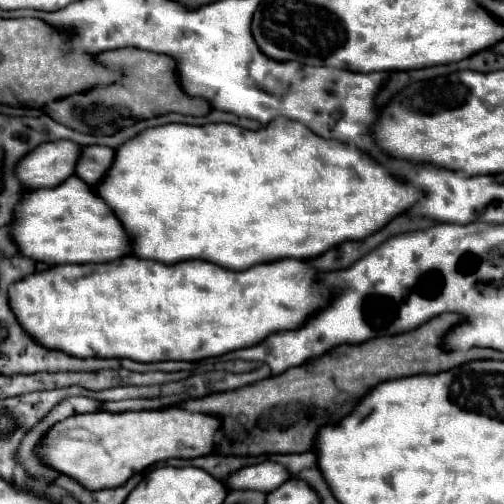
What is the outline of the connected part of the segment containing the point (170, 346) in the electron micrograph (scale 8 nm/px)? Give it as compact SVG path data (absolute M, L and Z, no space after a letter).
M121 257L109 263L59 265L15 281L9 289L9 305L23 331L43 347L75 357L153 361L199 361L217 357L263 341L273 331L297 329L327 303L327 289L315 281L315 271L297 259L261 263L247 271L227 271L213 263L187 261L175 265L141 257Z

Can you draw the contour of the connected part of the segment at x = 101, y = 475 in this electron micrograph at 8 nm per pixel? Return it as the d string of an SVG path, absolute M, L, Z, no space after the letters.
M179 407L157 411L127 411L127 413L83 413L55 423L37 443L37 459L79 481L87 489L107 489L123 485L133 473L159 461L183 457L201 457L211 453L213 435L219 429L219 419L211 415L195 415Z

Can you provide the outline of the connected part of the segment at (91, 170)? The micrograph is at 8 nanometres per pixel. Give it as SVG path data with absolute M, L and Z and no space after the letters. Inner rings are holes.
M85 145L79 163L75 165L75 175L89 185L97 185L113 161L113 149L101 145Z

